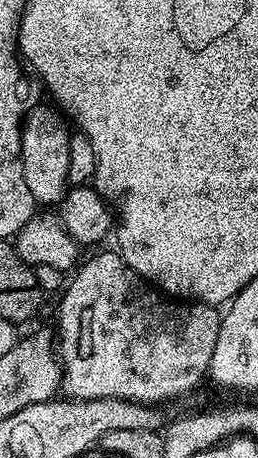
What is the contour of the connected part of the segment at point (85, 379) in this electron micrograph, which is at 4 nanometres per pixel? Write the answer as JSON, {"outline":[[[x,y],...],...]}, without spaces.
{"outline":[[[104,250],[93,258],[85,257],[79,263],[78,269],[71,275],[66,289],[59,295],[60,298],[60,334],[58,330],[58,357],[62,367],[62,390],[72,400],[98,400],[99,398],[125,398],[131,402],[145,404],[164,404],[179,394],[192,389],[208,373],[210,356],[214,356],[214,344],[218,344],[218,328],[220,327],[221,311],[215,305],[206,302],[189,302],[177,300],[147,282],[145,278],[135,274],[120,257],[119,253]]]}

